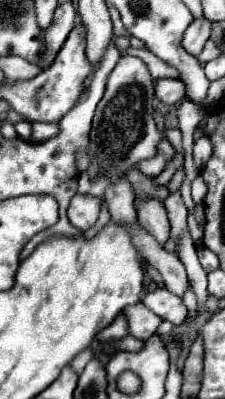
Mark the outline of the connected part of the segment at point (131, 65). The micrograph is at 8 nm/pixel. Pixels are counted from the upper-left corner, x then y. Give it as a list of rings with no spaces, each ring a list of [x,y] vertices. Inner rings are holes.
[[[122,57],[108,77],[106,93],[96,107],[90,133],[90,167],[80,175],[78,193],[102,197],[110,177],[124,175],[132,165],[156,155],[158,143],[166,139],[152,119],[154,107],[154,79],[138,57]]]

